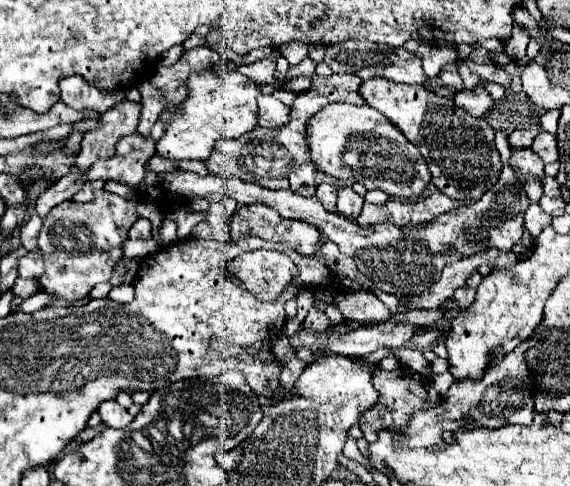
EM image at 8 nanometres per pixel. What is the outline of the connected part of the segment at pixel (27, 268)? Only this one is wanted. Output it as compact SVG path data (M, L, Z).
M33 250L27 256L23 256L19 260L19 270L21 270L21 278L39 278L43 274L43 270L45 270L43 252Z

